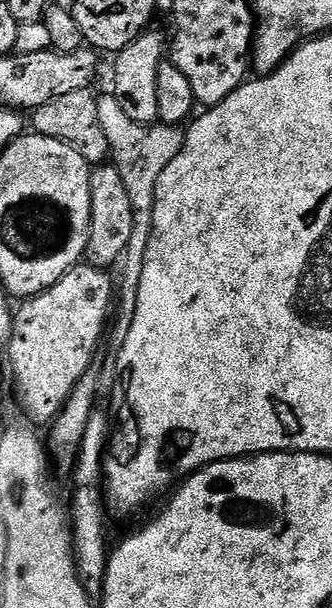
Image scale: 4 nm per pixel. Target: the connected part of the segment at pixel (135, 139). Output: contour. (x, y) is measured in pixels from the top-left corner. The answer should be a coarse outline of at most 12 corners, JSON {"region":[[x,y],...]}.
{"region":[[115,94],[96,104],[134,209],[118,287],[138,291],[158,177],[178,157],[176,125],[130,121]]}

